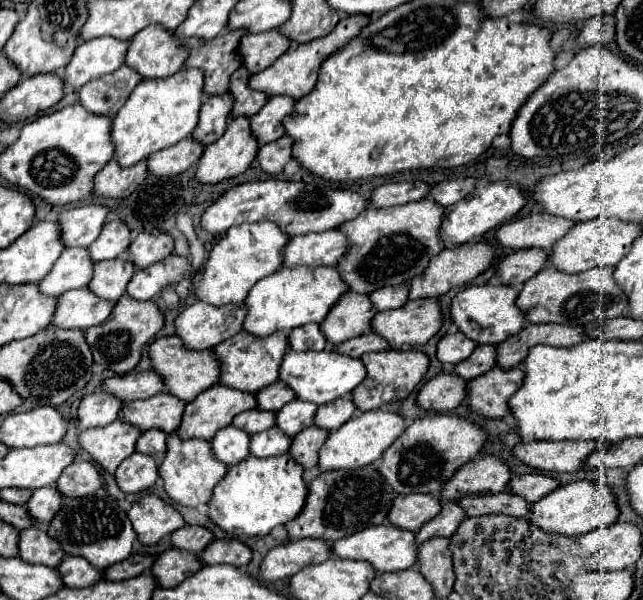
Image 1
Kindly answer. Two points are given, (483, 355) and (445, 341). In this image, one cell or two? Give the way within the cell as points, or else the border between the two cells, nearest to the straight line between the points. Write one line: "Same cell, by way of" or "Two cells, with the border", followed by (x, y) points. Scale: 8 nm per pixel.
Two cells, with the border (450, 367), (469, 358), (477, 345)

